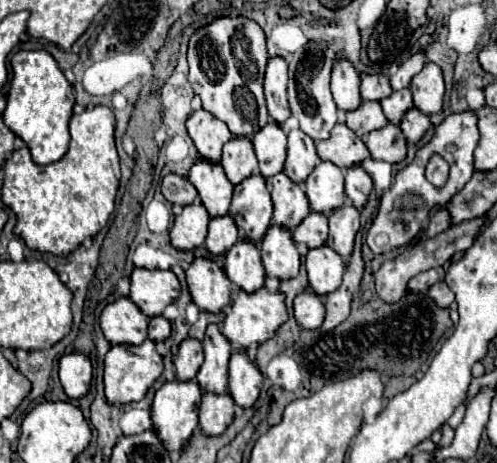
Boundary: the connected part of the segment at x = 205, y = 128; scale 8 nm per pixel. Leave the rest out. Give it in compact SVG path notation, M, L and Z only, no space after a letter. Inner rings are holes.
M205 109L193 111L189 115L187 131L199 151L199 157L205 157L213 163L221 159L221 147L233 137L229 133L229 127Z

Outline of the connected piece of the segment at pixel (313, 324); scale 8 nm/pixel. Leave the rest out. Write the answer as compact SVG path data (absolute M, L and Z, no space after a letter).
M307 287L305 291L301 291L295 297L295 317L297 317L297 323L303 329L317 329L317 327L321 327L321 323L325 319L325 299L323 297L317 297L317 293L313 293L313 289Z

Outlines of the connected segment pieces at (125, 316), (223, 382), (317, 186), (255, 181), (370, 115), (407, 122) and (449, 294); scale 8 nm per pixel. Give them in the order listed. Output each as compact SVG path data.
M119 297L109 303L101 313L101 329L109 343L131 343L139 345L147 339L149 317L133 305L129 297Z
M215 323L207 325L207 333L203 339L203 351L205 351L205 363L201 365L195 379L203 391L223 393L227 389L229 355L233 349L231 349L231 343L225 341L225 335L221 333L219 325Z
M321 161L305 181L305 193L313 211L331 213L345 203L343 169L337 169L331 161Z
M257 173L241 181L241 185L235 185L229 213L235 219L241 233L247 239L259 243L267 227L271 225L273 217L273 203L269 201L269 189L265 177Z
M361 101L361 105L353 109L353 113L345 113L345 125L361 137L373 129L383 127L385 123L387 117L383 115L379 101Z
M411 107L401 119L401 129L407 137L407 143L417 143L429 127L431 127L429 117L425 117L425 113L421 113L417 107Z
M437 283L429 289L429 297L433 297L433 301L437 301L437 305L441 305L443 309L449 307L453 301L455 301L455 295L453 291L447 287L447 283Z

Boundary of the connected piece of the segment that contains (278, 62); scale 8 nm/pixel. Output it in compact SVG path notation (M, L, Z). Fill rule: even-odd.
M279 55L269 57L265 71L265 99L271 119L283 123L291 111L287 103L287 61Z

